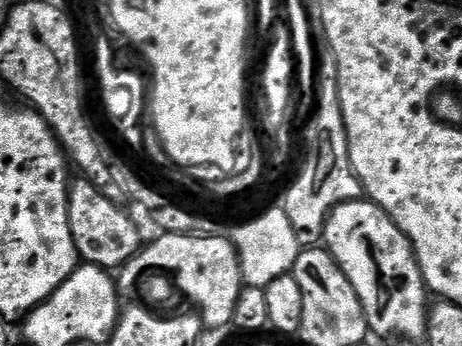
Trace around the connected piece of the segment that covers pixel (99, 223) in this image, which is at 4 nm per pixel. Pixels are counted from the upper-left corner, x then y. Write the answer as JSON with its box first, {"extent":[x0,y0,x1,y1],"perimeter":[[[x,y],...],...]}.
{"extent":[68,176,142,272],"perimeter":[[[80,176],[71,183],[70,193],[68,196],[68,215],[70,216],[70,232],[74,236],[74,244],[76,245],[76,253],[85,263],[93,266],[102,266],[109,272],[116,272],[119,266],[124,266],[127,262],[131,263],[136,255],[142,249],[142,241],[140,242],[140,230],[136,227],[136,222],[123,209],[121,203],[112,202],[106,196],[102,196],[102,192],[98,192],[98,188],[94,188],[94,184],[90,184],[88,179]]]}

